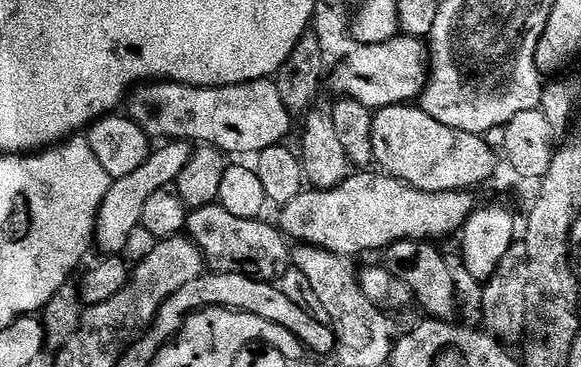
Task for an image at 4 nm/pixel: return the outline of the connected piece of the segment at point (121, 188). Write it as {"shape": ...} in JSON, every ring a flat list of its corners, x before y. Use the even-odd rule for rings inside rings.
{"shape":[[176,140,161,145,163,148,155,147,150,153,148,162,140,166,128,178,120,178,111,183,108,194,104,194,104,202,98,211,98,221,94,223,94,244,102,254,122,254,129,246,134,231,139,231,142,215,144,214,144,202,156,194,156,190,169,188,177,181,180,170,188,166,192,158,194,148,187,141]]}

